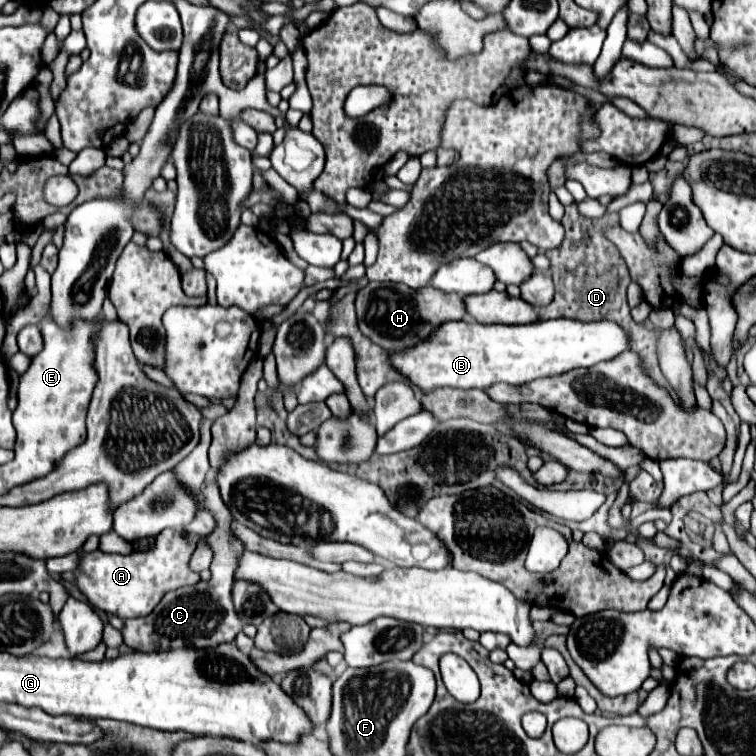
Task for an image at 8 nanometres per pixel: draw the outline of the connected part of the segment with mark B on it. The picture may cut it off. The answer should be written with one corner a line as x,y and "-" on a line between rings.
561,317
529,325
479,325
469,321
451,321
437,327
433,337
427,343
413,347
413,351
391,353
391,361
423,391
439,387
489,389
495,383
525,385
533,379
561,375
579,367
593,367
599,361
615,359
629,351
629,347
629,331
609,319
579,321

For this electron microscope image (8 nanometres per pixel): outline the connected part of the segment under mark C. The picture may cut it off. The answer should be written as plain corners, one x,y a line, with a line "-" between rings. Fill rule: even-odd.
215,479
205,485
203,489
203,505
213,513
217,519
217,529
213,529
205,539
213,547
213,563
211,563
211,579
199,581
195,587
181,587
175,591
169,591
161,603
153,609
153,613
137,619
127,619
121,635
123,643
135,651
159,651
159,649
171,649
171,647
215,647
223,641
233,641
235,635
243,629
243,623
239,621
233,601
231,601
231,587
235,583
235,569
237,559
241,559
241,551
245,551
245,545
241,539
229,531
229,523
233,523
233,517
229,515
229,509
225,507
219,487

